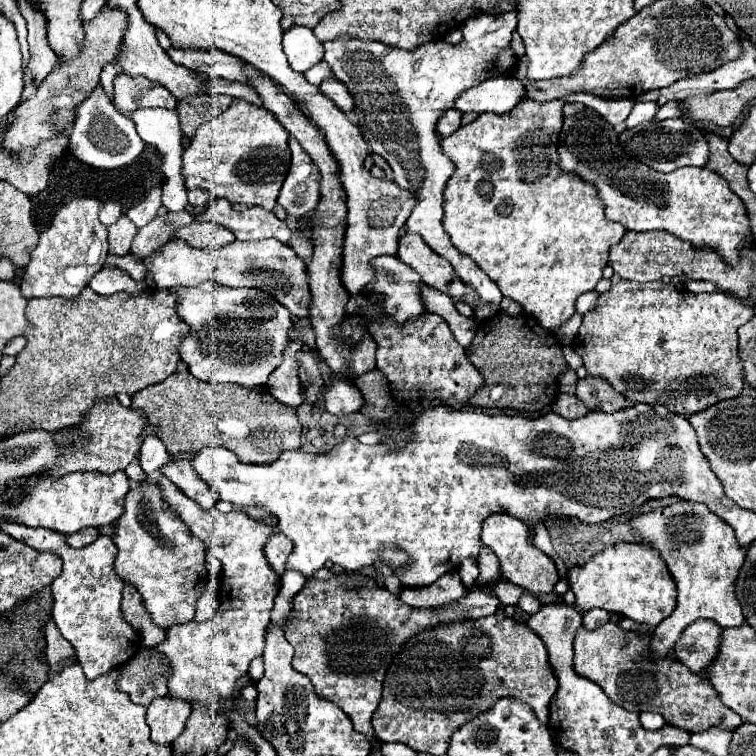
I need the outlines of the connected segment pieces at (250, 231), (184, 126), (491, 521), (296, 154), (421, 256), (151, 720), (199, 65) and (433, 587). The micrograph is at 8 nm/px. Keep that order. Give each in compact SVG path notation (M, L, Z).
M259 206L247 208L243 212L229 210L219 216L219 224L233 230L237 240L265 240L277 238L287 242L291 238L291 230L283 220L279 220L273 212L261 210Z
M203 94L201 98L191 98L189 102L179 102L177 112L181 120L181 130L185 136L193 136L195 130L219 116L225 108L233 104L235 98L221 96L221 94Z
M491 514L483 520L481 528L481 540L495 552L501 564L501 576L509 580L515 586L521 586L529 590L535 596L547 596L553 594L555 584L559 582L559 572L555 568L555 562L543 554L539 548L535 548L529 540L529 530L519 518L511 518L509 514Z
M295 138L289 140L289 148L291 168L283 182L277 202L293 218L303 218L313 212L319 202L319 170L317 166L313 166L313 160L295 142Z
M401 234L399 236L399 248L397 248L397 256L409 264L413 270L417 270L417 274L421 274L423 282L439 292L447 292L447 286L451 282L451 278L455 276L453 266L449 266L449 262L441 256L437 256L421 236L417 234Z
M169 696L157 698L147 708L147 724L151 728L151 740L155 744L173 744L185 730L185 722L191 714L189 702L171 702Z
M171 48L167 52L175 64L181 64L189 70L203 72L211 78L225 78L225 80L239 80L247 82L241 74L241 60L219 50L181 50Z
M449 572L441 578L437 578L429 586L419 588L403 588L399 594L399 600L413 608L433 608L457 604L461 600L461 590L465 590L461 578L457 572Z

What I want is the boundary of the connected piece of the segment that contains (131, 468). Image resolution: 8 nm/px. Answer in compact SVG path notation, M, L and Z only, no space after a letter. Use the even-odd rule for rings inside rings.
M135 458L127 468L125 468L125 474L129 476L129 480L135 480L135 482L139 482L139 480L145 480L147 476L145 476L145 472L141 470L141 466L139 466L139 460Z

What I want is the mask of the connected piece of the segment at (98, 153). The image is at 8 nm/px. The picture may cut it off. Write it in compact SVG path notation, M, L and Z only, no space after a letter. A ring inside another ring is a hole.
M95 86L95 90L77 106L75 110L75 122L69 134L69 150L71 154L81 160L87 166L101 168L101 170L113 170L127 166L143 152L145 142L139 138L133 120L125 118L115 110L109 96L105 94L103 86Z

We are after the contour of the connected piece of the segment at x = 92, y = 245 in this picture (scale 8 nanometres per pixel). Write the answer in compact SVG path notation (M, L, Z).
M75 198L55 214L51 226L39 234L39 244L25 266L21 280L25 298L77 298L89 280L103 268L107 258L107 228L99 222L101 206L103 204L95 198Z

